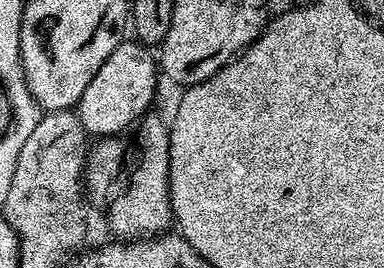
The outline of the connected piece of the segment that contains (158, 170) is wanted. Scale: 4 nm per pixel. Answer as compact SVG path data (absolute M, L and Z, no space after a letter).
M148 112L138 122L139 158L135 170L126 178L127 189L120 188L110 198L107 209L107 225L119 239L142 239L166 233L172 228L171 196L169 195L169 143L171 130L166 120Z

